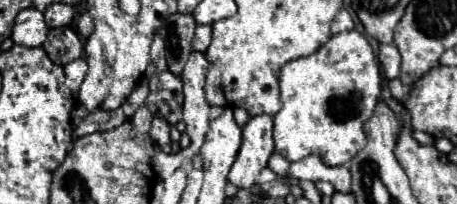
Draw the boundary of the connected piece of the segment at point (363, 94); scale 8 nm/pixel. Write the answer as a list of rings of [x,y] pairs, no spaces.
[[[343,31],[333,35],[321,49],[309,57],[301,57],[283,65],[279,73],[281,111],[273,117],[275,151],[287,161],[299,161],[307,155],[319,155],[327,165],[345,165],[367,143],[363,123],[373,115],[381,94],[379,61],[369,41],[359,31]]]

